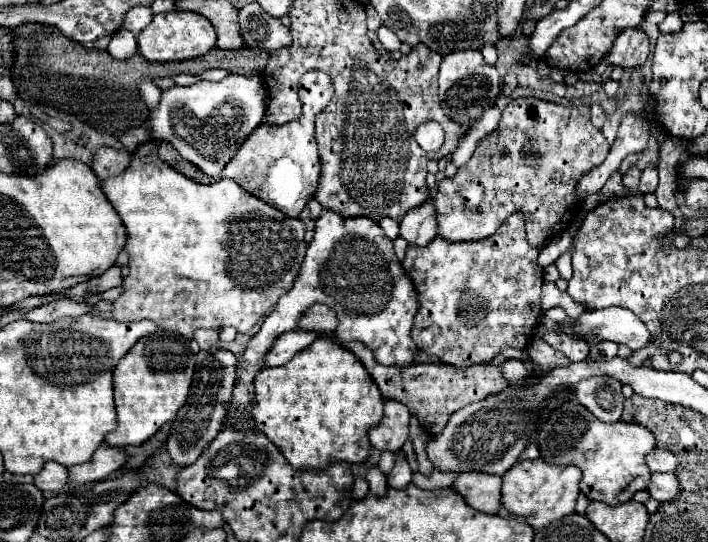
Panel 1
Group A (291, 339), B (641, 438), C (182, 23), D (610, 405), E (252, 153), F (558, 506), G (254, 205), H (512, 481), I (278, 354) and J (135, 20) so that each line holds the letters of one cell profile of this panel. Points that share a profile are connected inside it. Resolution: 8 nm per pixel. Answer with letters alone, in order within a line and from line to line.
A I
B
C
D
E
F H
G
J

